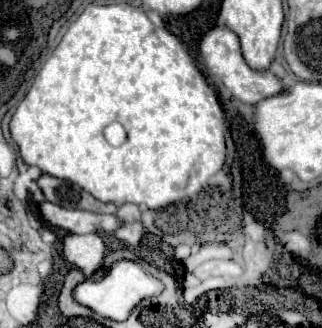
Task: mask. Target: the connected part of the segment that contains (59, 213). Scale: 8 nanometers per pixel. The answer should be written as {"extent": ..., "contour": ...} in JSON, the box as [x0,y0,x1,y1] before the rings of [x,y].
{"extent":[40,201,120,233],"contour":[[[48,201],[40,203],[40,213],[44,221],[70,233],[98,233],[98,231],[114,233],[120,227],[120,221],[116,215],[98,215],[92,211],[64,209]]]}

